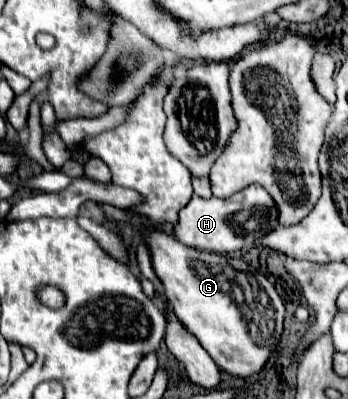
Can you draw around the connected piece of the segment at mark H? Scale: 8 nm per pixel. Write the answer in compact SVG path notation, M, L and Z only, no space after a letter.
M249 184L241 192L235 192L229 198L199 198L193 196L189 204L179 212L179 222L173 228L173 236L193 248L229 254L255 244L255 240L263 238L269 230L279 226L277 206L273 198L259 184Z

